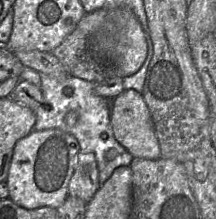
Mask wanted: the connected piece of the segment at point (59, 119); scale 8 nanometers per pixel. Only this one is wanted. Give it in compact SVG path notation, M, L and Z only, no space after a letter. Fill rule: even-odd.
M70 74L65 78L40 75L40 90L45 103L35 111L36 122L33 130L42 131L57 128L73 135L79 143L81 152L94 153L99 170L100 186L108 180L117 167L129 166L134 157L115 139L110 123L109 99L95 93L95 83L74 77ZM69 112L75 112L78 115L78 121L74 125L67 125L65 122L65 116ZM109 149L117 151L117 156L113 160L108 160L106 157Z

